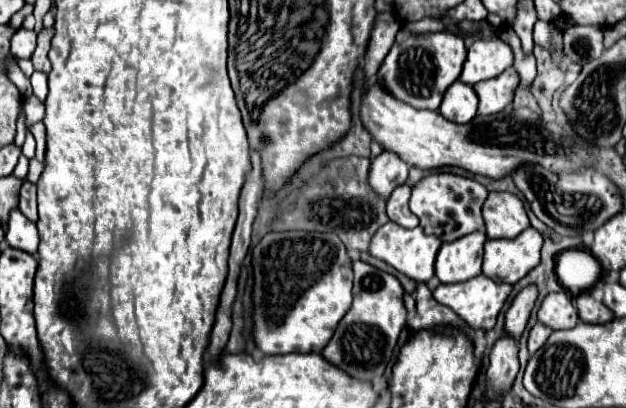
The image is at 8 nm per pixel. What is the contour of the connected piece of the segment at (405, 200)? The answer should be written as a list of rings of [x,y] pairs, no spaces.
[[[407,184],[397,186],[389,200],[387,200],[387,216],[401,224],[403,228],[415,228],[419,226],[419,218],[409,210],[409,196],[411,196],[411,188]]]

